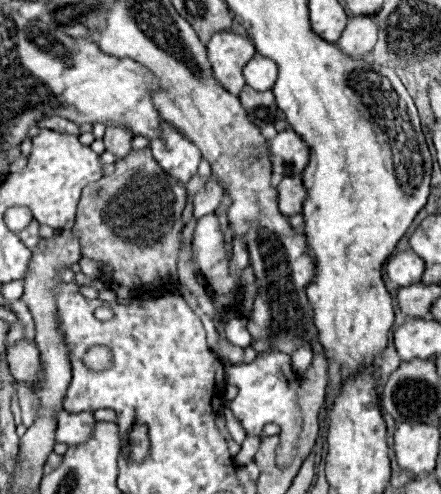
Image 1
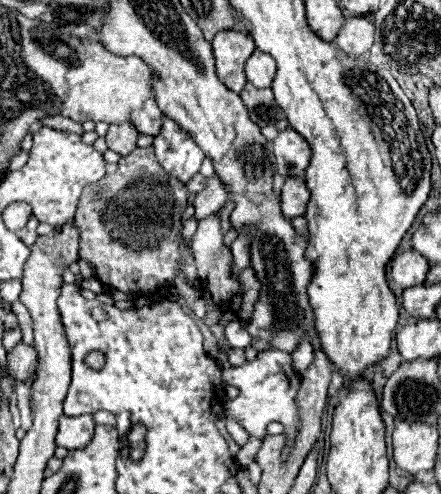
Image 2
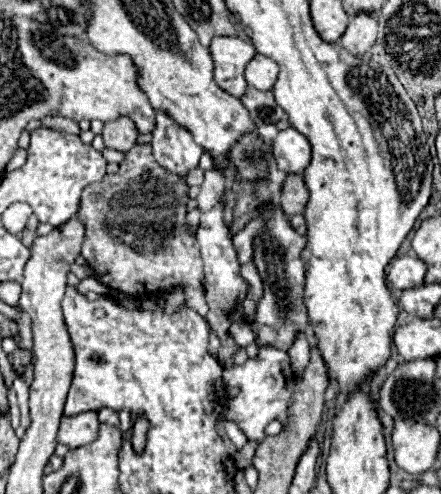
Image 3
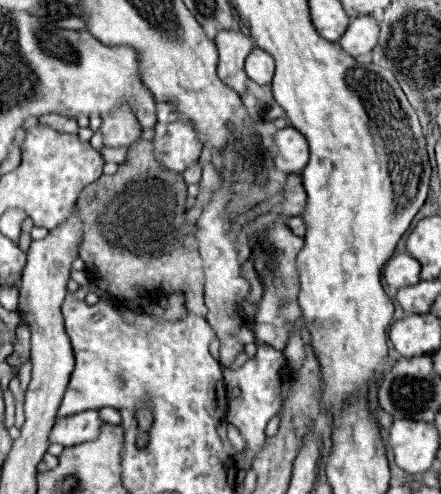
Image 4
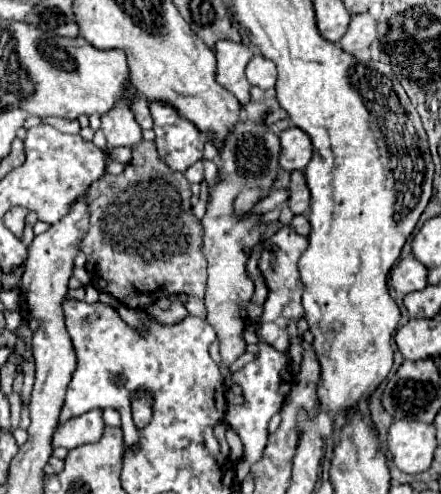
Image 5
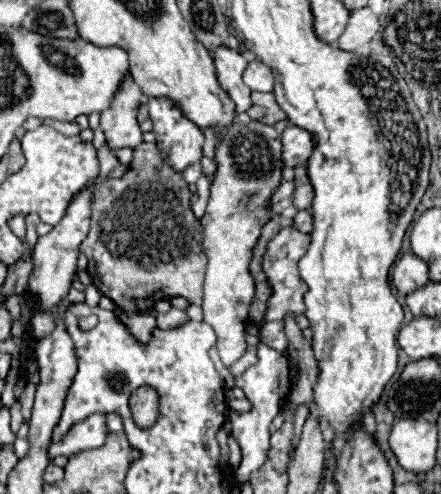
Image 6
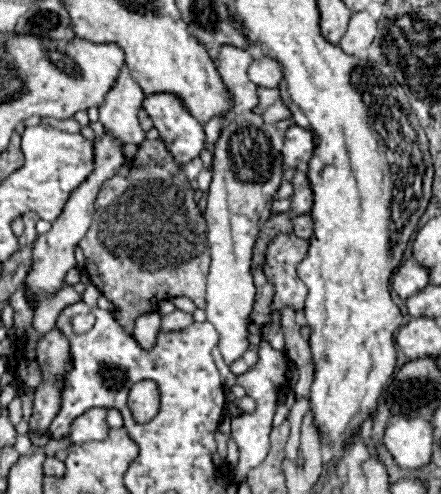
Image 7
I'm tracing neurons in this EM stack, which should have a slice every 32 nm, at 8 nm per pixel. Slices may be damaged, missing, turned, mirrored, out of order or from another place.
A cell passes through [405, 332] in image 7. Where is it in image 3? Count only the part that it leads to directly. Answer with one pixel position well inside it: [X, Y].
[424, 338]

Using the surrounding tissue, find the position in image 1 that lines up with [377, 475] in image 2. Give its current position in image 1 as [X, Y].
[378, 475]

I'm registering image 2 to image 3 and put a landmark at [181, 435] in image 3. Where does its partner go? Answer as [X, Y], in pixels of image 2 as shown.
[179, 437]

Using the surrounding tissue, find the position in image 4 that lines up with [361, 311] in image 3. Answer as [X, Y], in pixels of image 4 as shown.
[356, 308]

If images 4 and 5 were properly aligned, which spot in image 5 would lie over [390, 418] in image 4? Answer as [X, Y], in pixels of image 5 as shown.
[391, 419]

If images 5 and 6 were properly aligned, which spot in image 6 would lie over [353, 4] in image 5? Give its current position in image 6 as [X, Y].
[353, 1]

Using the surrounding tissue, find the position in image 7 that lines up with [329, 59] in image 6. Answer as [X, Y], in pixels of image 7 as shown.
[332, 59]

